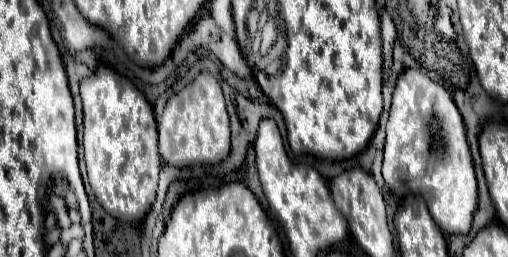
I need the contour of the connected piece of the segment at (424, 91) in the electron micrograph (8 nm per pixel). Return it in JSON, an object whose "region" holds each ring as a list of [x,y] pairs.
{"region":[[[408,68],[400,74],[394,94],[390,118],[386,124],[384,144],[384,182],[392,192],[402,188],[402,180],[412,192],[424,194],[434,222],[446,234],[468,234],[472,214],[478,202],[474,164],[466,142],[464,120],[450,96],[440,84],[432,82],[424,72]]]}

